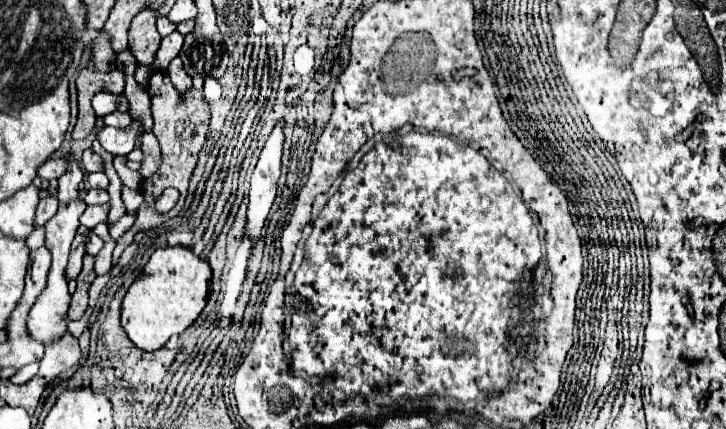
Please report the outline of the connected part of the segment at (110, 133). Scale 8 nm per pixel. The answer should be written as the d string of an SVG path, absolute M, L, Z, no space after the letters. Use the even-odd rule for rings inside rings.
M132 119L132 123L124 129L120 129L120 127L102 127L98 131L98 141L112 155L128 155L136 145L136 137L142 131L144 131L144 125L138 119Z

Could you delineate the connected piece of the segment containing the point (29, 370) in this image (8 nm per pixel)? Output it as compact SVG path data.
M30 363L30 365L24 365L14 377L10 377L10 381L20 385L20 383L26 383L28 379L32 379L36 373L38 373L38 363Z

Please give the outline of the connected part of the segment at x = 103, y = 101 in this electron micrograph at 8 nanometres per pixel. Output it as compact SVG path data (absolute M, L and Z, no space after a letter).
M96 93L94 99L92 99L92 107L94 107L94 113L98 117L104 117L104 115L114 113L114 111L126 113L130 109L130 103L128 103L124 93L120 93L120 95L114 95L114 93Z

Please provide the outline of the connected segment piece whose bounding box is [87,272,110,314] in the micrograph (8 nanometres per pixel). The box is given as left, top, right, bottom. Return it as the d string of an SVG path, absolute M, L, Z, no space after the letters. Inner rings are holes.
M110 272L105 274L104 276L97 276L94 281L92 282L88 294L89 294L89 304L88 304L88 310L87 313L91 314L93 308L97 304L97 300L99 299L100 293L103 290L103 288L106 286L108 281L110 280Z

